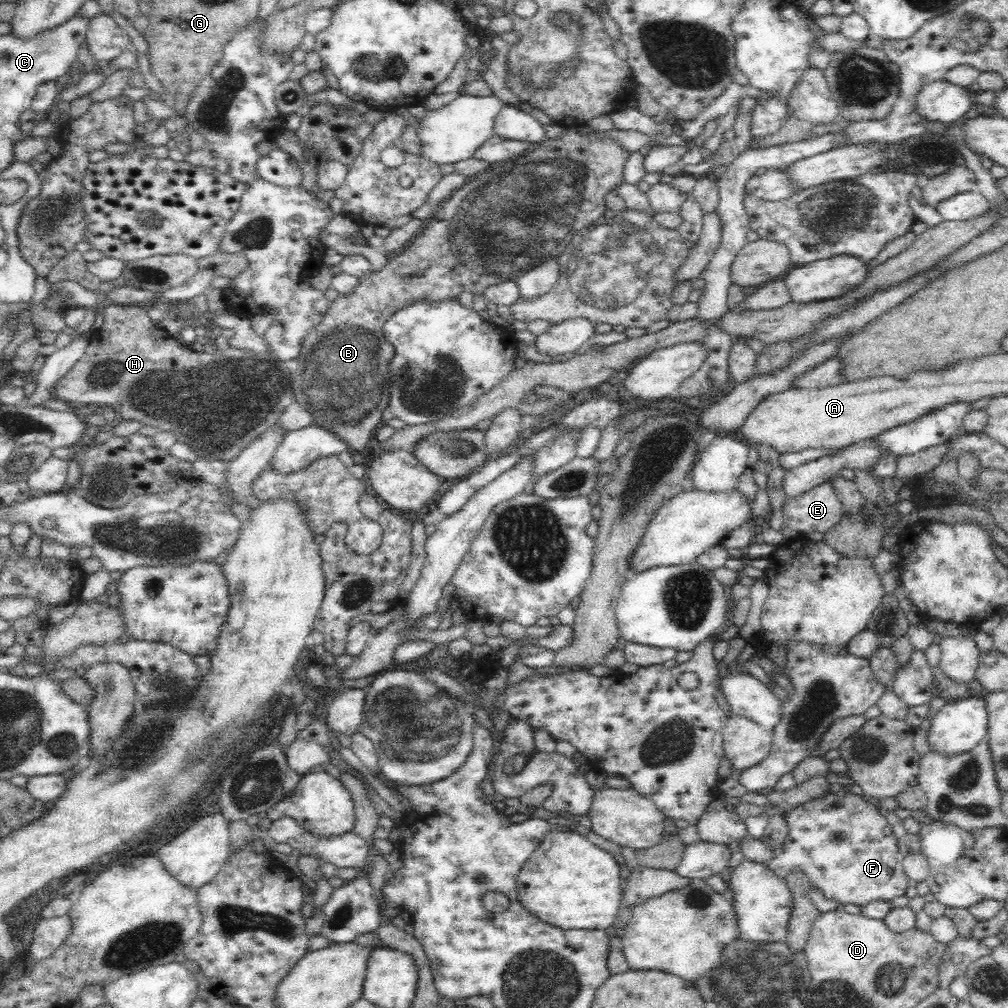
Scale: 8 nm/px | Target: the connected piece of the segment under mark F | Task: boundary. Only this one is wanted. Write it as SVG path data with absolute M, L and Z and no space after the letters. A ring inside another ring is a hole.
M835 788L786 811L784 821L788 823L788 837L781 846L772 850L772 858L765 863L778 878L785 879L792 871L804 871L810 884L820 889L824 898L834 901L838 906L862 906L873 900L889 901L896 896L902 896L906 888L912 884L904 870L904 856L898 850L899 840L892 825L888 823L886 816L880 813L874 801L867 797Z

